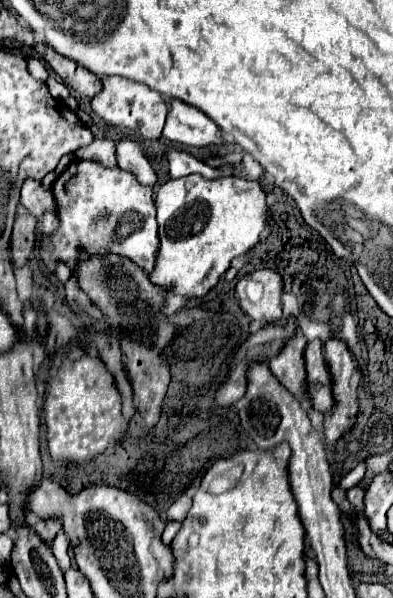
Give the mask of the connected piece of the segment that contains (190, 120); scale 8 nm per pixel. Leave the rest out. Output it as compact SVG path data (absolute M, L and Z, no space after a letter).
M164 98L170 104L166 126L162 136L172 142L188 144L188 146L208 146L208 144L222 144L218 126L198 108L182 104L180 100Z

